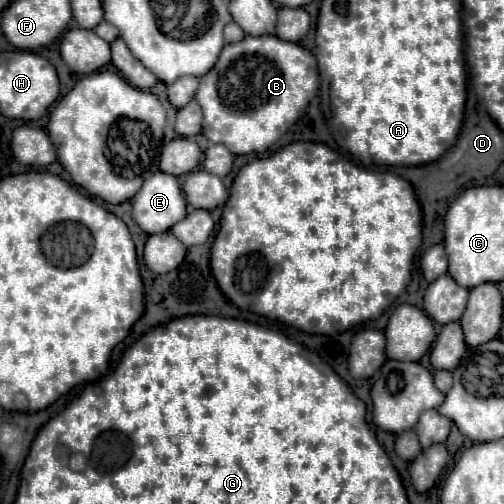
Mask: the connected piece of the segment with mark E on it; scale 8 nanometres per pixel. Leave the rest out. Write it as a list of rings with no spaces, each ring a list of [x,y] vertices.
[[[162,171],[146,179],[132,199],[132,217],[148,235],[170,231],[174,223],[186,217],[186,199],[178,179]]]

